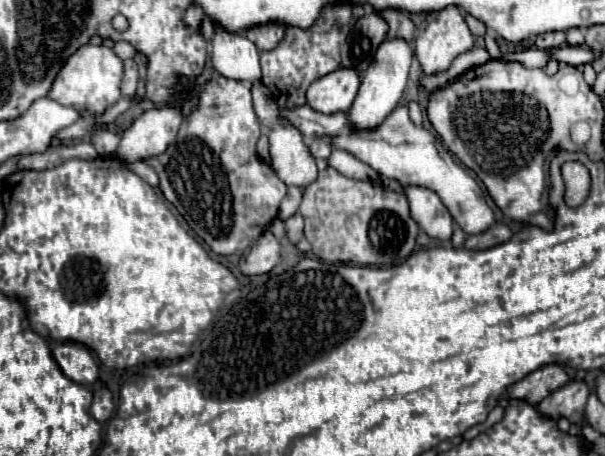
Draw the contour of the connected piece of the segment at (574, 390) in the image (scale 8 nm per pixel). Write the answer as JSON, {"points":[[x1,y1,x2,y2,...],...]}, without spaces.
{"points":[[571,379,563,387,555,389,547,399,543,399,539,403,539,411,547,417,553,417,553,419,567,417,571,423,581,425,587,397,589,397,587,383,579,379]]}

